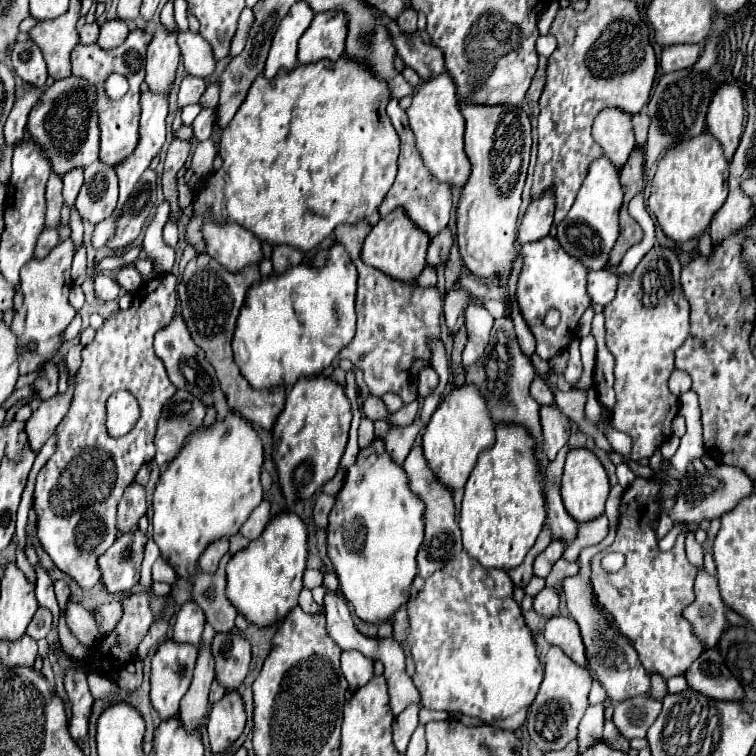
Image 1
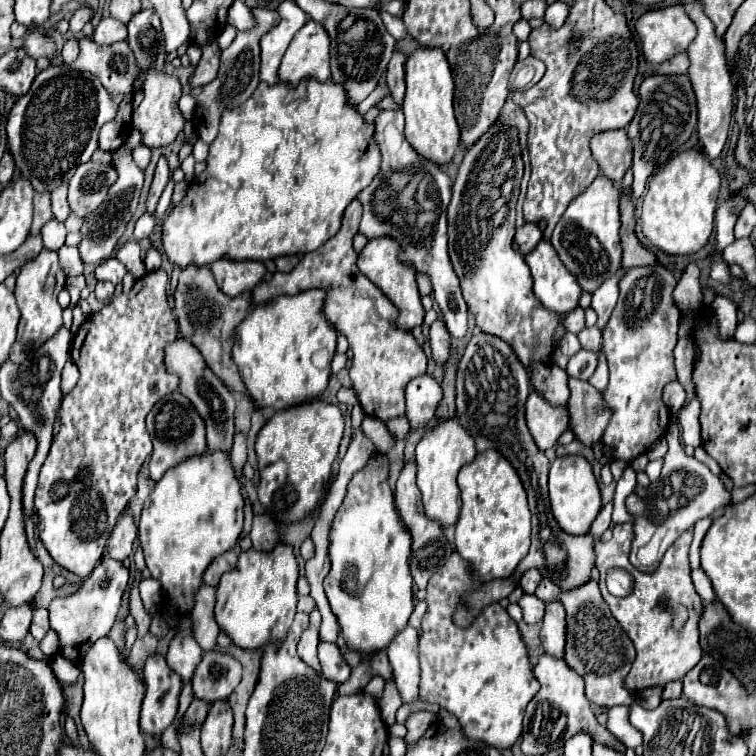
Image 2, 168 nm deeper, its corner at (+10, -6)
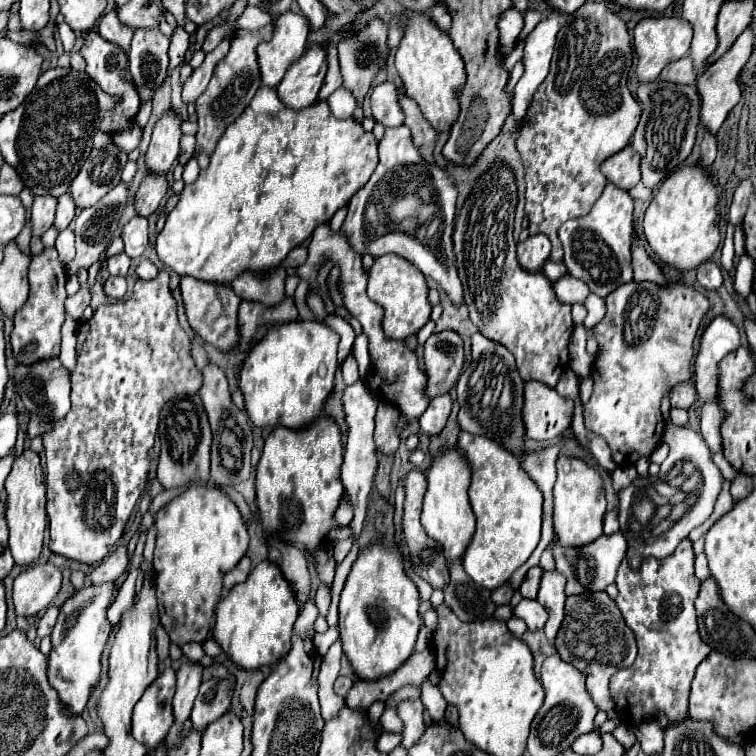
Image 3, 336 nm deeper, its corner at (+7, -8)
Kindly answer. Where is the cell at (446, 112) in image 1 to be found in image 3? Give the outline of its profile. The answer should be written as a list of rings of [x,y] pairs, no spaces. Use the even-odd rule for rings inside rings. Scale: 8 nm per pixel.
[[[415,14],[403,32],[403,38],[397,46],[395,66],[405,86],[405,96],[417,102],[423,116],[433,122],[433,126],[441,130],[449,130],[453,120],[457,120],[457,88],[461,88],[465,80],[463,60],[455,52],[455,46],[447,32],[443,32],[429,16]]]

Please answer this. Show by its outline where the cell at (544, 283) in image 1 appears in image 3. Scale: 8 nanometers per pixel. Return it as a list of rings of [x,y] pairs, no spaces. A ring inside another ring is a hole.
[[[549,260],[549,262],[543,266],[543,274],[545,274],[551,282],[555,282],[557,278],[561,278],[565,272],[567,272],[565,264],[557,264],[557,262],[553,262],[553,260]]]

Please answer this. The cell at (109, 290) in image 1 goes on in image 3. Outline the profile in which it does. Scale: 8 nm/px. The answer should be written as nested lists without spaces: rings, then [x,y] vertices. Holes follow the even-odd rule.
[[[109,276],[103,288],[105,288],[105,294],[107,294],[109,298],[119,300],[119,298],[123,298],[125,292],[127,292],[127,282],[125,282],[123,276]]]

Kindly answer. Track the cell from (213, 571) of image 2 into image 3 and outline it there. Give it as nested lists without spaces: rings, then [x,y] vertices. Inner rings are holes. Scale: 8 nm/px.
[[[245,556],[245,558],[237,564],[237,568],[233,568],[233,570],[229,570],[229,572],[225,574],[225,580],[223,580],[223,592],[229,594],[229,590],[231,590],[235,584],[245,582],[247,576],[249,576],[249,572],[251,572],[251,560]]]

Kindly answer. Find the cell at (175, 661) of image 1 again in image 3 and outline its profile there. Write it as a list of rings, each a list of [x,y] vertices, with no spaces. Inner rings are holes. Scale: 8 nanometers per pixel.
[[[167,668],[141,696],[141,700],[133,708],[133,736],[141,740],[147,748],[157,748],[171,724],[173,724],[173,708],[171,700],[175,694],[175,670]]]

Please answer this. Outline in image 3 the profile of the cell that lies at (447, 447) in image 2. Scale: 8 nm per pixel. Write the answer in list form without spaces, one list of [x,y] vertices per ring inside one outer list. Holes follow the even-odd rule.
[[[457,448],[443,452],[427,470],[427,492],[423,500],[421,522],[425,532],[441,544],[447,566],[451,566],[451,562],[461,560],[465,556],[465,550],[469,548],[475,532],[475,514],[471,510],[469,496],[467,496],[469,484],[471,484],[469,462]]]

